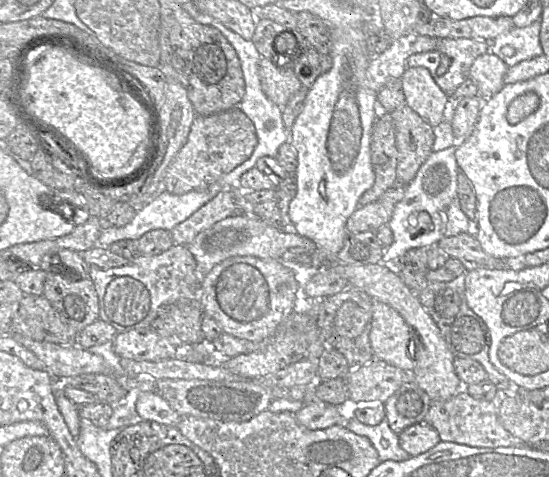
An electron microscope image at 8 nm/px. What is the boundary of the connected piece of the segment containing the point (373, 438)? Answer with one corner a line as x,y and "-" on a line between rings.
352,417
349,421
337,425
345,425
353,433
366,437
378,452
379,459
382,461
405,461
411,456
400,446
399,435
392,431
386,417
376,426
366,425

